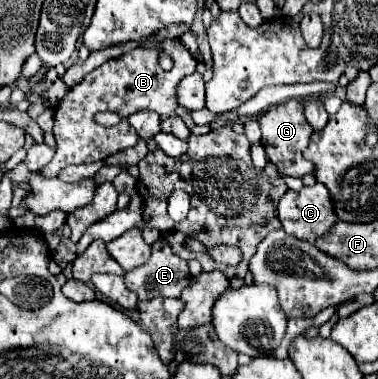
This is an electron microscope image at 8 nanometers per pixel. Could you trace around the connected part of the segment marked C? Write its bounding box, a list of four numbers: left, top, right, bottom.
[277,184,337,242]

